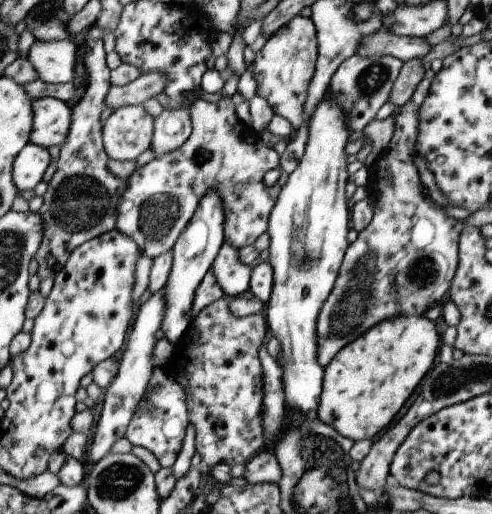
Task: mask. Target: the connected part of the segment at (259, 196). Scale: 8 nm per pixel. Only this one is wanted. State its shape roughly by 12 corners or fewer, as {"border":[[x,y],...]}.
{"border":[[230,97],[126,179],[115,228],[153,259],[216,190],[253,246],[288,174]]}

